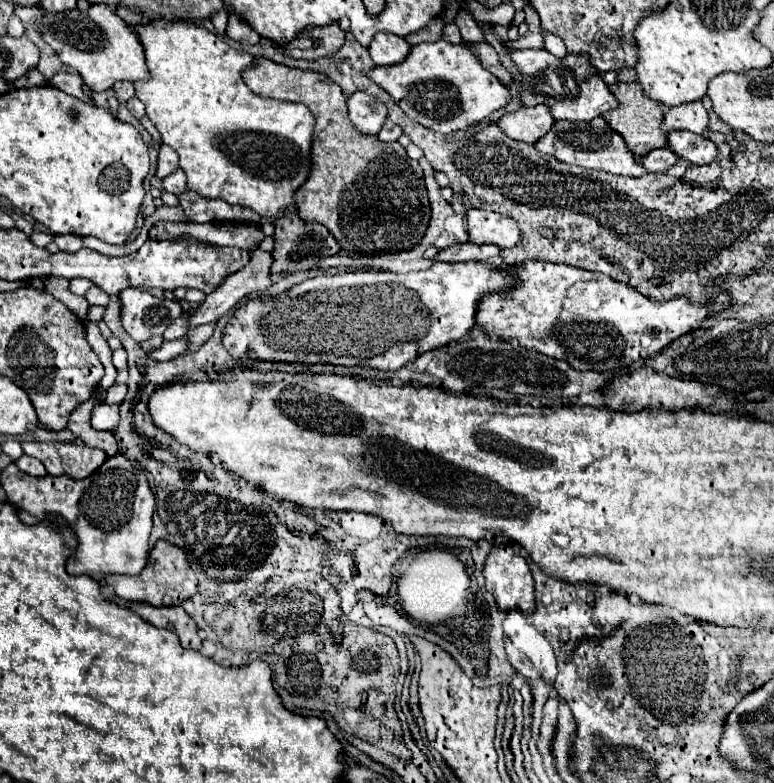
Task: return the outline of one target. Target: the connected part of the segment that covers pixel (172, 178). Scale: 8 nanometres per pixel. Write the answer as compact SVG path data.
M177 168L173 174L169 174L165 180L163 180L163 188L175 196L183 194L187 190L187 184L185 184L185 172L181 168Z

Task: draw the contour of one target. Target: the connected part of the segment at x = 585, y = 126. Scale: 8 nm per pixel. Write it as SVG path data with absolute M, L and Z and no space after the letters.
M595 118L591 122L557 122L547 136L543 136L535 148L543 154L549 154L561 162L577 164L583 168L595 168L609 174L623 174L623 176L643 176L647 174L645 168L641 168L639 160L633 156L631 150L627 150L627 144L621 136L617 136L615 130L607 126L605 118Z

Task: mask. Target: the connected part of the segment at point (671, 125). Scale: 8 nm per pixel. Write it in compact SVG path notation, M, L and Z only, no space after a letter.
M699 100L697 102L687 102L687 104L681 104L681 106L669 108L669 112L665 114L663 124L669 132L689 130L689 132L695 132L695 134L707 134L709 114Z

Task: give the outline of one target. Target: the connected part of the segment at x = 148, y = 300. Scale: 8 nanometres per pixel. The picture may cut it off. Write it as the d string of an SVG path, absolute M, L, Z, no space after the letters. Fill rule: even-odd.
M127 288L119 292L119 300L121 324L135 342L143 342L153 336L163 336L165 326L181 316L179 302L159 300L139 288Z

